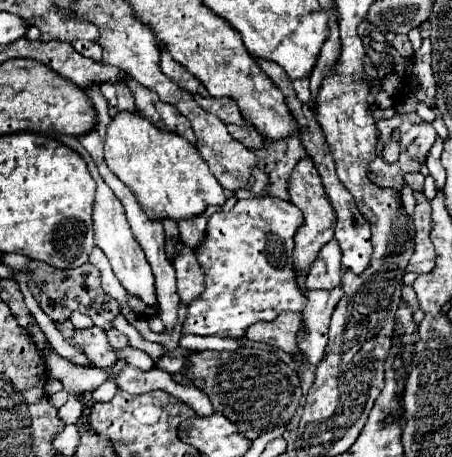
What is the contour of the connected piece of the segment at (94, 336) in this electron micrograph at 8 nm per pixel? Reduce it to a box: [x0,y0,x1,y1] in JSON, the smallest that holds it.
[73,327,117,369]

